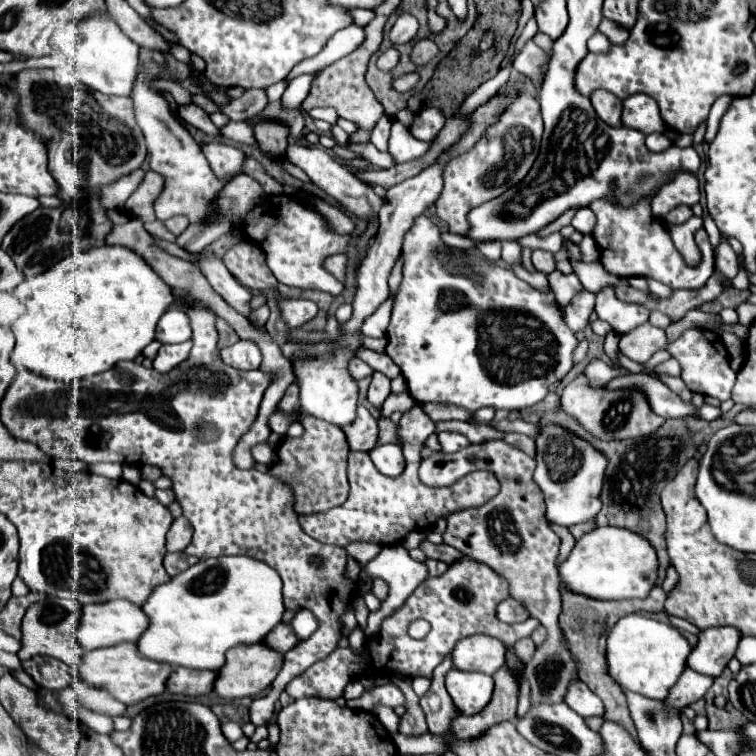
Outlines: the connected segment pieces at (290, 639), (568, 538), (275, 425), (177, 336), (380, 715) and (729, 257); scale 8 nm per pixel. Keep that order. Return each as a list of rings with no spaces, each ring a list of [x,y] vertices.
[[[281,622],[277,624],[265,638],[265,644],[269,648],[275,648],[277,652],[289,652],[289,648],[293,648],[299,642],[299,636],[295,634],[293,626],[289,622]]]
[[[555,524],[555,526],[553,526],[553,532],[561,538],[561,552],[559,552],[559,556],[557,556],[557,562],[561,564],[561,562],[569,556],[571,548],[575,546],[575,538],[571,536],[571,532],[569,532],[565,526],[559,526],[559,524]]]
[[[275,412],[275,414],[271,414],[271,418],[269,418],[269,428],[271,428],[271,432],[275,432],[275,434],[285,434],[287,432],[287,428],[289,428],[289,420],[297,420],[297,416],[291,412],[291,414],[283,414],[283,412]]]
[[[169,308],[157,324],[157,340],[161,344],[173,344],[173,342],[185,342],[189,338],[191,338],[191,326],[187,314],[179,308]]]
[[[375,704],[373,714],[375,714],[375,716],[377,716],[377,720],[385,726],[385,730],[389,730],[389,734],[395,734],[395,732],[397,732],[399,716],[393,712],[393,708],[383,706],[383,704]]]
[[[723,238],[721,246],[717,248],[717,268],[723,272],[723,276],[727,276],[729,280],[733,280],[739,272],[739,264],[737,264],[737,254],[733,252],[733,248],[727,244],[727,240]]]

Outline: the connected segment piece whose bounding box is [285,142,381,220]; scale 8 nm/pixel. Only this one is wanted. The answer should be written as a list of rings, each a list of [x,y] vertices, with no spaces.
[[[291,142],[285,150],[285,156],[291,164],[299,166],[319,188],[323,188],[329,196],[333,196],[345,210],[353,212],[355,216],[361,216],[365,220],[369,220],[373,214],[379,212],[381,208],[381,198],[371,190],[369,184],[361,182],[359,178],[355,178],[351,174],[349,168],[341,166],[337,160],[333,160],[323,148],[313,148],[313,146],[301,146],[301,144],[295,144]]]

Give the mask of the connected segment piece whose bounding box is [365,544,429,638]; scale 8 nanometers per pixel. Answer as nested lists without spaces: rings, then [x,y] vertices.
[[[393,544],[393,546],[383,546],[381,554],[377,558],[373,558],[373,562],[367,564],[367,574],[371,574],[373,578],[383,578],[389,584],[387,600],[381,604],[381,608],[377,612],[369,614],[369,624],[367,624],[367,630],[365,630],[365,636],[369,638],[369,636],[375,636],[379,632],[383,618],[393,614],[405,602],[405,598],[409,598],[409,594],[429,578],[429,570],[427,570],[427,566],[423,562],[413,560],[409,556],[409,552],[401,544]]]

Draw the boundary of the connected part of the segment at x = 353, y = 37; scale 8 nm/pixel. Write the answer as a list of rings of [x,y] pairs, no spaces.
[[[353,24],[353,26],[347,26],[347,28],[339,30],[339,32],[335,32],[335,34],[327,40],[325,48],[323,48],[319,54],[315,54],[313,58],[307,58],[307,60],[299,62],[299,64],[291,70],[291,74],[287,76],[287,80],[293,80],[293,78],[299,76],[299,74],[315,72],[315,68],[327,68],[329,64],[337,62],[339,58],[351,54],[363,40],[365,40],[365,32],[363,32],[361,26],[355,26],[355,24]]]

